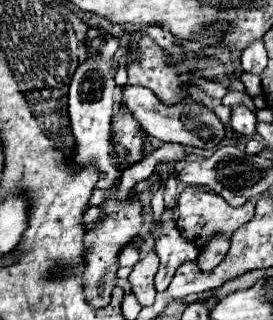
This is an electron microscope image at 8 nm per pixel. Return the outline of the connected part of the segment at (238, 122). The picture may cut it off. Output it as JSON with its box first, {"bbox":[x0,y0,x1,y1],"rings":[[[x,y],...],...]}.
{"bbox":[230,105,256,135],"rings":[[[234,105],[230,115],[230,127],[240,135],[256,133],[256,115],[246,105]]]}

